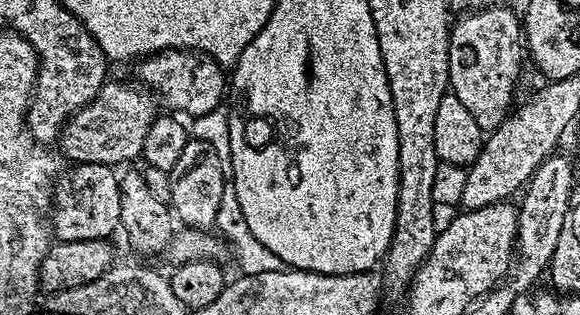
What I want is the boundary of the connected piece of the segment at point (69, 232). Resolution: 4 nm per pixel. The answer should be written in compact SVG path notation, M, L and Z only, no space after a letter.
M78 162L73 167L70 176L63 175L54 186L53 235L68 242L113 237L113 232L117 233L120 228L119 173L109 164Z

